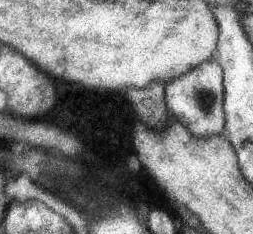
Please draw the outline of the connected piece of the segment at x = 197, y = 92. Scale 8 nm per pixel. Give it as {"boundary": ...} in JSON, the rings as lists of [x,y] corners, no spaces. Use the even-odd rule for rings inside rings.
{"boundary":[[[213,59],[192,68],[176,80],[165,84],[165,101],[169,114],[180,120],[200,138],[221,136],[226,131],[226,111],[223,108],[223,65]]]}

